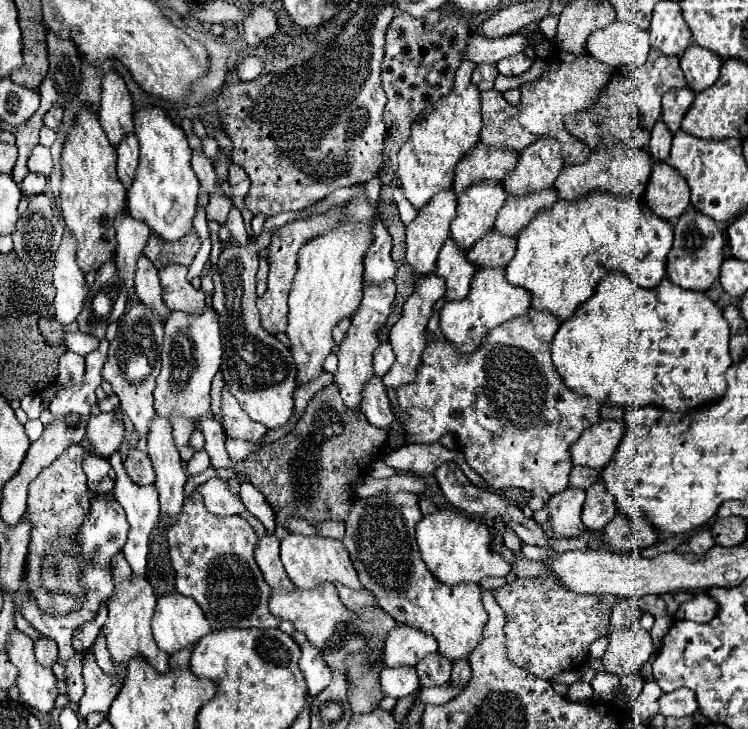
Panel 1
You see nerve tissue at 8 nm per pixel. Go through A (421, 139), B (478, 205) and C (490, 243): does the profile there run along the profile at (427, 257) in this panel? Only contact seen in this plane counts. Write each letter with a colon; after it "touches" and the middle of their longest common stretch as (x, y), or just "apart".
A: touches (434, 197)
B: touches (454, 218)
C: apart

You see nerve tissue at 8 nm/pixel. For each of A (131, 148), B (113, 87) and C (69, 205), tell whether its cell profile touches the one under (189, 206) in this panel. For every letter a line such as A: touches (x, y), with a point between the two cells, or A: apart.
A: touches (138, 160)
B: touches (133, 122)
C: touches (126, 200)

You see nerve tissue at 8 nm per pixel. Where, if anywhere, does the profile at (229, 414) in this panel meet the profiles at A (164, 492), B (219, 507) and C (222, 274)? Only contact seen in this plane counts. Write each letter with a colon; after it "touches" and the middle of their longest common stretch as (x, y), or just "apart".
A: apart
B: apart
C: touches (244, 410)

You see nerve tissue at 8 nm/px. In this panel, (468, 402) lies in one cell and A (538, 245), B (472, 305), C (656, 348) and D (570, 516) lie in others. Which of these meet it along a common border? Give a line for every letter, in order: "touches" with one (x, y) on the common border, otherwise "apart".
A: touches (545, 313)
B: touches (486, 335)
C: touches (561, 377)
D: touches (560, 492)

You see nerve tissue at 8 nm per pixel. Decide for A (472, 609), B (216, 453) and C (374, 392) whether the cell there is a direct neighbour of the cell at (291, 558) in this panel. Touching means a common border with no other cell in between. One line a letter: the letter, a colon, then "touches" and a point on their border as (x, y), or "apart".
A: touches (352, 563)
B: apart
C: apart

